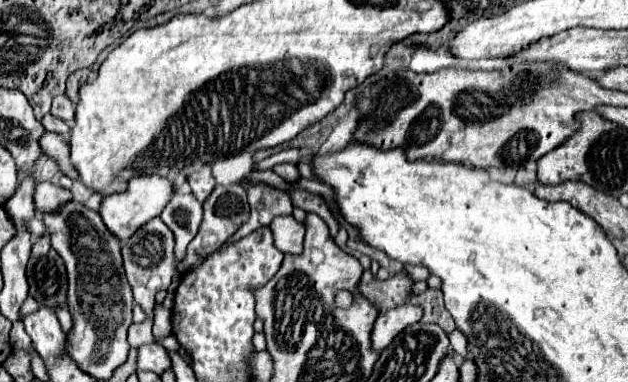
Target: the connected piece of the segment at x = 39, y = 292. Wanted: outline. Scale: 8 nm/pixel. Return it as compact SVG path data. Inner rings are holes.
M48 233L32 245L32 255L26 267L26 277L30 285L30 295L50 309L66 305L66 269L62 257L50 247Z

